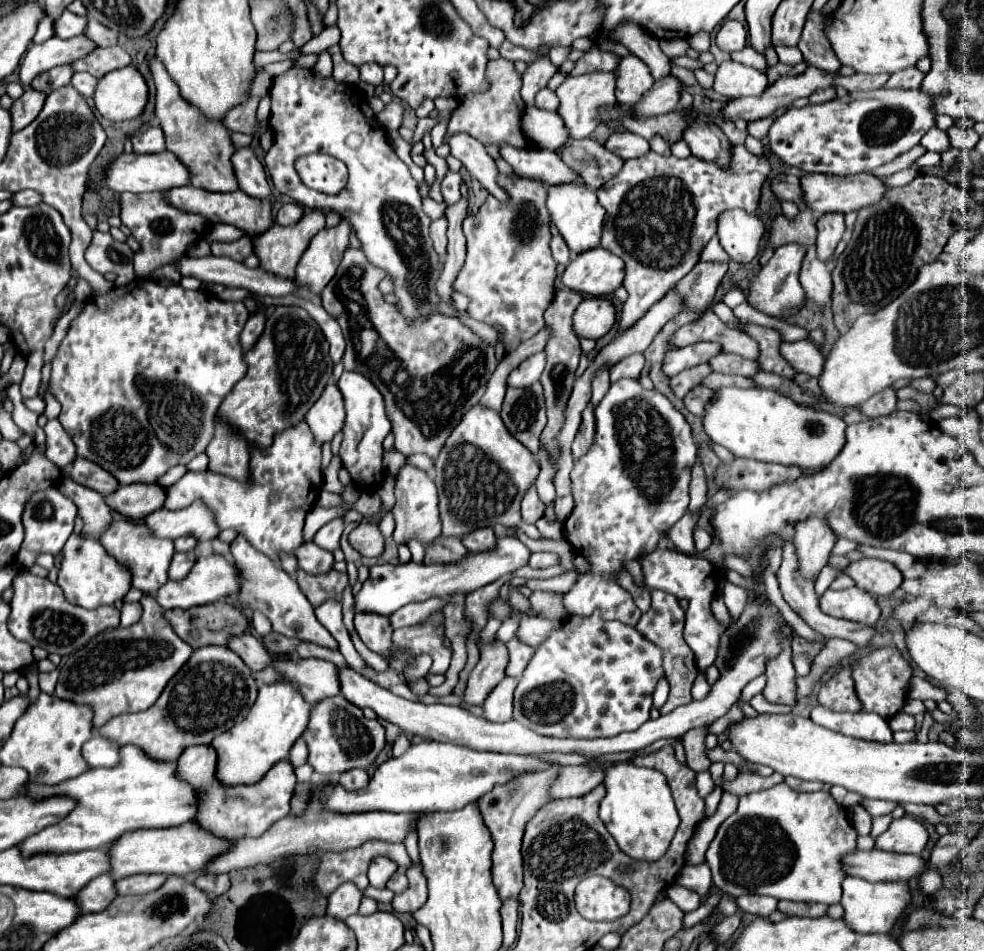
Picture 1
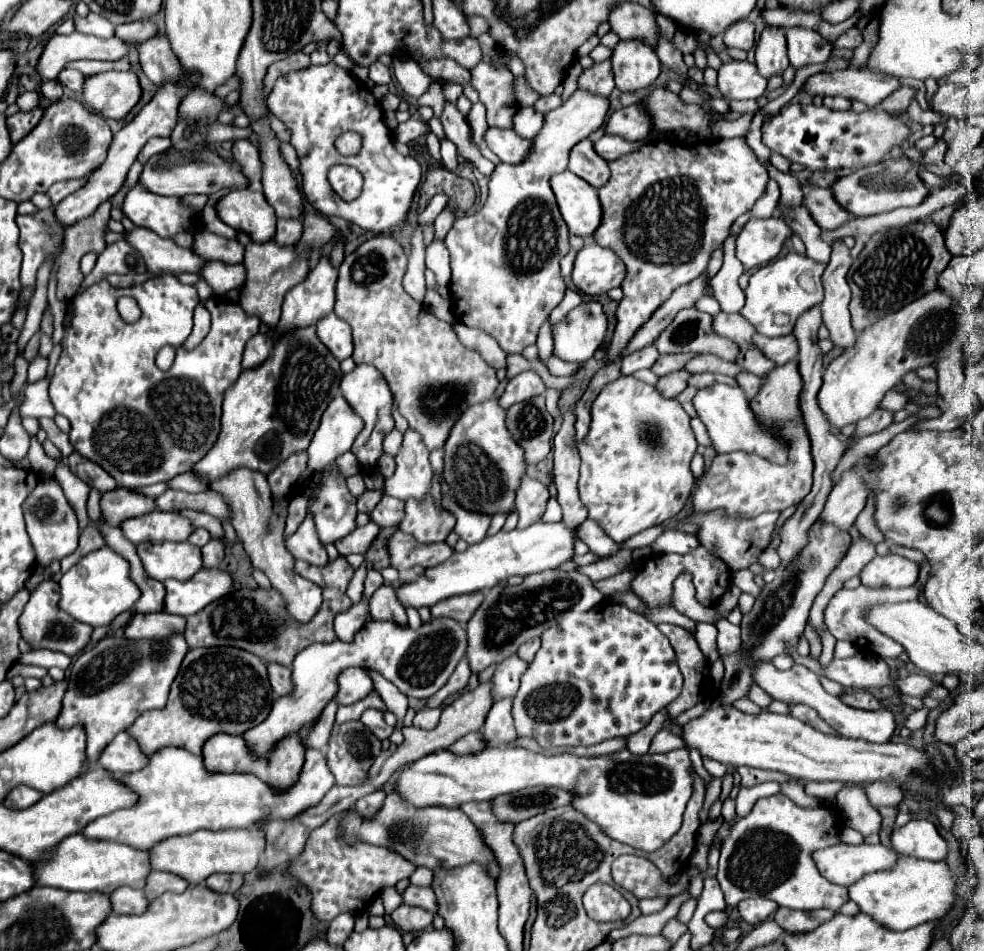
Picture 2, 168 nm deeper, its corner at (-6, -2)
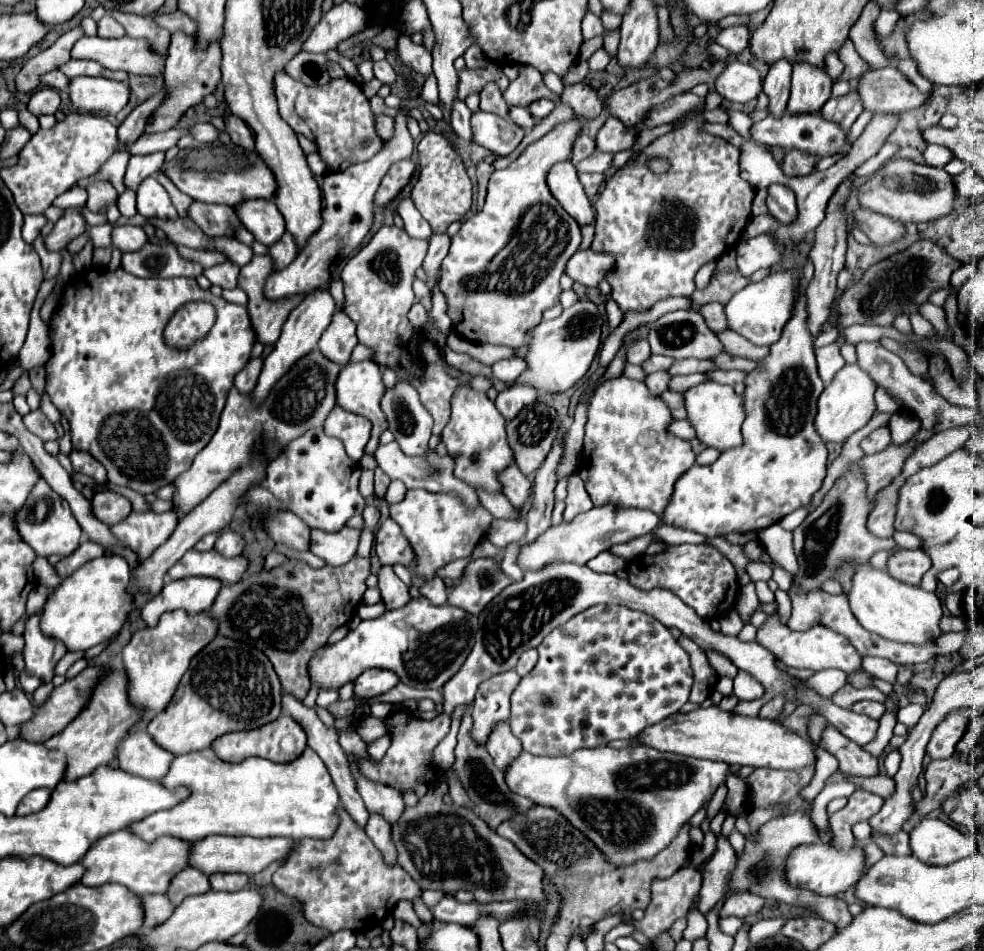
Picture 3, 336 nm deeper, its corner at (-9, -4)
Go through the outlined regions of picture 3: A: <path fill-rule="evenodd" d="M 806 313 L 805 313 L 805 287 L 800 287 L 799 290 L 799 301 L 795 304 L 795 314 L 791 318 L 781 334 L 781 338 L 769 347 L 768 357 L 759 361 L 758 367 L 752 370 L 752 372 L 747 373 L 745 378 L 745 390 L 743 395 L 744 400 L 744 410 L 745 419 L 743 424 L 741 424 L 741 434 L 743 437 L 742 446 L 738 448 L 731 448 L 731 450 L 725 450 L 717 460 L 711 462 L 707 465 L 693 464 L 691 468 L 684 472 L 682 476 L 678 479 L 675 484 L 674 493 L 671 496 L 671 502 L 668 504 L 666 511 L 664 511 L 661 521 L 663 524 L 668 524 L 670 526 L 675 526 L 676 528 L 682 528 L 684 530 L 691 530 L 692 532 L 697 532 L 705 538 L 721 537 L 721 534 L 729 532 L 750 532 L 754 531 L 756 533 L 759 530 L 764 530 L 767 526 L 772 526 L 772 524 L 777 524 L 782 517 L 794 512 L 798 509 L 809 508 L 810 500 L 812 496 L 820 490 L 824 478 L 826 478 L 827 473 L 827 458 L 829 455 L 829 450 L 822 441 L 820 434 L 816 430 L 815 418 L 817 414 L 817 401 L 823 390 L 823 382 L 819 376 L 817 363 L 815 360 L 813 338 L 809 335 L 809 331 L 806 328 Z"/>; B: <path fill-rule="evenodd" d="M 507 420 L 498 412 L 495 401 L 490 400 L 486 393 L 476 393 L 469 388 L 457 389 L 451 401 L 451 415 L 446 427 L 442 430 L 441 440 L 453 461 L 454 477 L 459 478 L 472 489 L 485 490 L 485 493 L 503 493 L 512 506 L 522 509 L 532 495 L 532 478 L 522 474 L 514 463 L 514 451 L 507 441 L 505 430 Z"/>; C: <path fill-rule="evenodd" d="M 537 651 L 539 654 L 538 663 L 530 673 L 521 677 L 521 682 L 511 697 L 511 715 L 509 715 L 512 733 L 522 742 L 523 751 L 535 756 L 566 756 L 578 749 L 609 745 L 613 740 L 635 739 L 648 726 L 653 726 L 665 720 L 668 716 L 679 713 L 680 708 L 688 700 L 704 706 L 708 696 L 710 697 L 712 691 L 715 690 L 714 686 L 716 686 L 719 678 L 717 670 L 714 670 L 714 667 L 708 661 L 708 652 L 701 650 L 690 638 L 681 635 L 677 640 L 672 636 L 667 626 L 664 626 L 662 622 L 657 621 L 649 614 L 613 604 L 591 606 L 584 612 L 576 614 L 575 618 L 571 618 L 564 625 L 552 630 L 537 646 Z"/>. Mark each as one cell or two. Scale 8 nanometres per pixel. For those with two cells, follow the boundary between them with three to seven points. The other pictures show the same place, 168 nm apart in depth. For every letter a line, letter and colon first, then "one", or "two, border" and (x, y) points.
A: one
B: two, border (514, 464), (512, 463), (498, 476), (503, 492)
C: two, border (677, 640), (677, 643), (687, 653), (692, 671), (689, 699)

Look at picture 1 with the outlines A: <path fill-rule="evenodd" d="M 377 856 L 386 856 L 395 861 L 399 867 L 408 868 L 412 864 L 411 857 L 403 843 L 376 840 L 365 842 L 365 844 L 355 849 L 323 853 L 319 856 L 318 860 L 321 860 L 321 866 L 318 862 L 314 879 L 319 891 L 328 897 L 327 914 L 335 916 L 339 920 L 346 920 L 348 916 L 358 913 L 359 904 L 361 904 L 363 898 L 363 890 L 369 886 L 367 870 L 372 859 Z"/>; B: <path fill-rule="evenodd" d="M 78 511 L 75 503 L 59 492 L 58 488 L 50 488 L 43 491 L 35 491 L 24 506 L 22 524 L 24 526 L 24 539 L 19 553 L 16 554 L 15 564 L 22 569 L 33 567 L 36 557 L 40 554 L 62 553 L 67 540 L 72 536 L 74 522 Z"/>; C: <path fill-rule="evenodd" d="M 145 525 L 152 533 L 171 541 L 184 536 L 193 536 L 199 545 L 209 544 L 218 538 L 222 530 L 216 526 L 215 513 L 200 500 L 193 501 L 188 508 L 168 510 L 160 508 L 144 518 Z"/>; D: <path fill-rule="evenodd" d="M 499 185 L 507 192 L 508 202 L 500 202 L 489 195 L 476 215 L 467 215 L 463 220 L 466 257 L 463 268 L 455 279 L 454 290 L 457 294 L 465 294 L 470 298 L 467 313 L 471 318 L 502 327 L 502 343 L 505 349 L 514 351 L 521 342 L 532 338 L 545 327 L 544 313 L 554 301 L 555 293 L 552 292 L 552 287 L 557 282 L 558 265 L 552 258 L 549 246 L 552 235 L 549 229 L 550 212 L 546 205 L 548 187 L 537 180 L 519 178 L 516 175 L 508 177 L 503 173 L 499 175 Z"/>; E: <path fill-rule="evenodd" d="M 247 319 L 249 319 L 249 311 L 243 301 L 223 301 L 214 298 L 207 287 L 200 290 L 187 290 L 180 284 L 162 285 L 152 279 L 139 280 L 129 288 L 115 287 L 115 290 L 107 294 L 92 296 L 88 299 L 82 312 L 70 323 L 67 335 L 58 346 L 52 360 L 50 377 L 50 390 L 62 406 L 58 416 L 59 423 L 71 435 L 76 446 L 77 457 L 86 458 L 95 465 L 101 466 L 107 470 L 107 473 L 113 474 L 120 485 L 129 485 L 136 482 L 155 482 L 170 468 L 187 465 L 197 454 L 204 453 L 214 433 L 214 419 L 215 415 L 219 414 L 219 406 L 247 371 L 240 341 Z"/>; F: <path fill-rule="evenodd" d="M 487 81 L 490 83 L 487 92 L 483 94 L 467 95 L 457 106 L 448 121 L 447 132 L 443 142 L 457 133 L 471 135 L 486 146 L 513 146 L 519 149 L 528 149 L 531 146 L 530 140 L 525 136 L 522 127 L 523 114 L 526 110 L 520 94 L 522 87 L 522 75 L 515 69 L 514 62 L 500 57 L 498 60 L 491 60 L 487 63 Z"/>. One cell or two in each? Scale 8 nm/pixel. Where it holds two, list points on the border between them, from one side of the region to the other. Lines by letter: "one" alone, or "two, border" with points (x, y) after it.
A: two, border (362, 891), (352, 881), (347, 880), (343, 881), (327, 896)
B: one
C: one
D: one
E: one
F: one

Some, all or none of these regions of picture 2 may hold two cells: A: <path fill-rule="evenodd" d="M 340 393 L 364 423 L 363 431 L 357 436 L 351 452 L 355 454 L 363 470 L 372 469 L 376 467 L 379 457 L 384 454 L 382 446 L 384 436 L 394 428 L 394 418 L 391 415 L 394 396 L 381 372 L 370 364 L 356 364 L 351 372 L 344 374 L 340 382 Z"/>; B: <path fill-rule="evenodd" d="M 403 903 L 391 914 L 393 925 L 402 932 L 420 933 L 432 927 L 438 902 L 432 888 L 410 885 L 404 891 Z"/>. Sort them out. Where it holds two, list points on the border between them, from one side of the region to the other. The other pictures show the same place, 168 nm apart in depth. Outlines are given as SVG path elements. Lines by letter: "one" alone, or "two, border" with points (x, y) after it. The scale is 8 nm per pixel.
A: one
B: two, border (403, 903), (422, 907), (434, 914)

